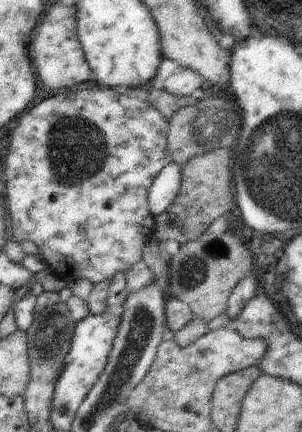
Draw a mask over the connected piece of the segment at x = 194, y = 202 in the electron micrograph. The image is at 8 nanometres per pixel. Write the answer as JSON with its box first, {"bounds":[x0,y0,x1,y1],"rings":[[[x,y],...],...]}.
{"bounds":[151,149,235,244],"rings":[[[229,149],[197,153],[182,166],[179,195],[161,215],[154,216],[156,226],[151,238],[153,240],[175,239],[180,244],[193,241],[201,237],[218,217],[235,208]]]}

